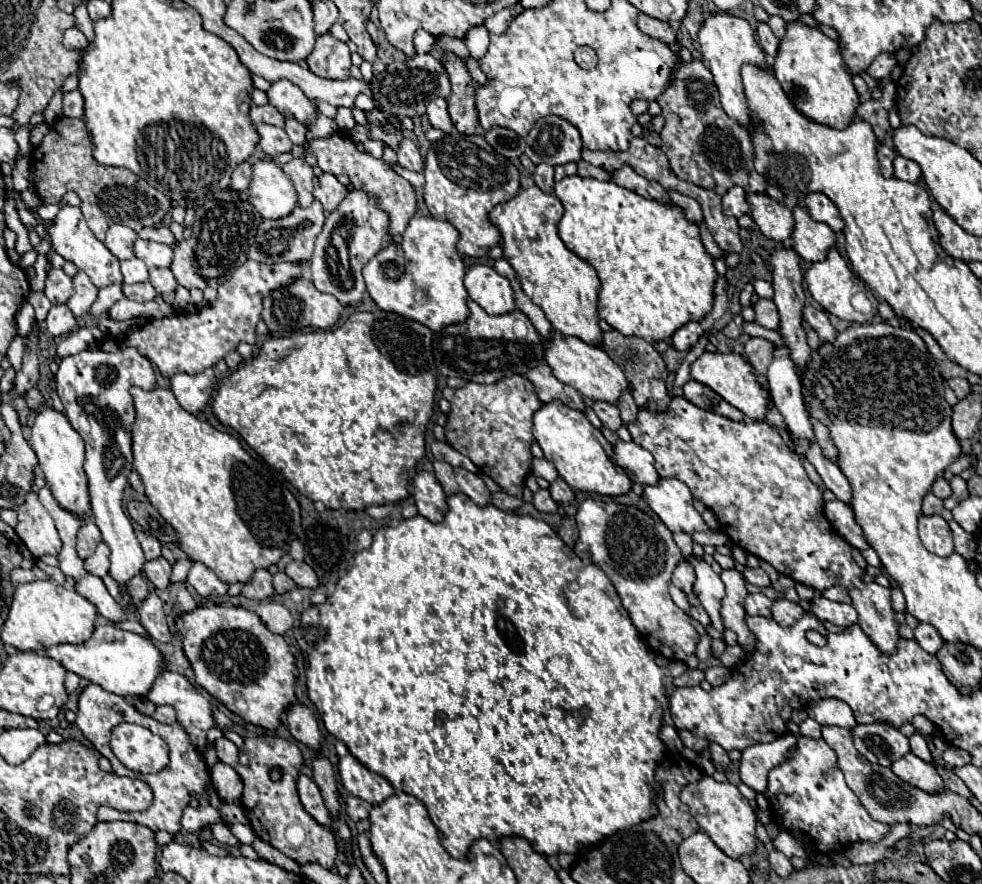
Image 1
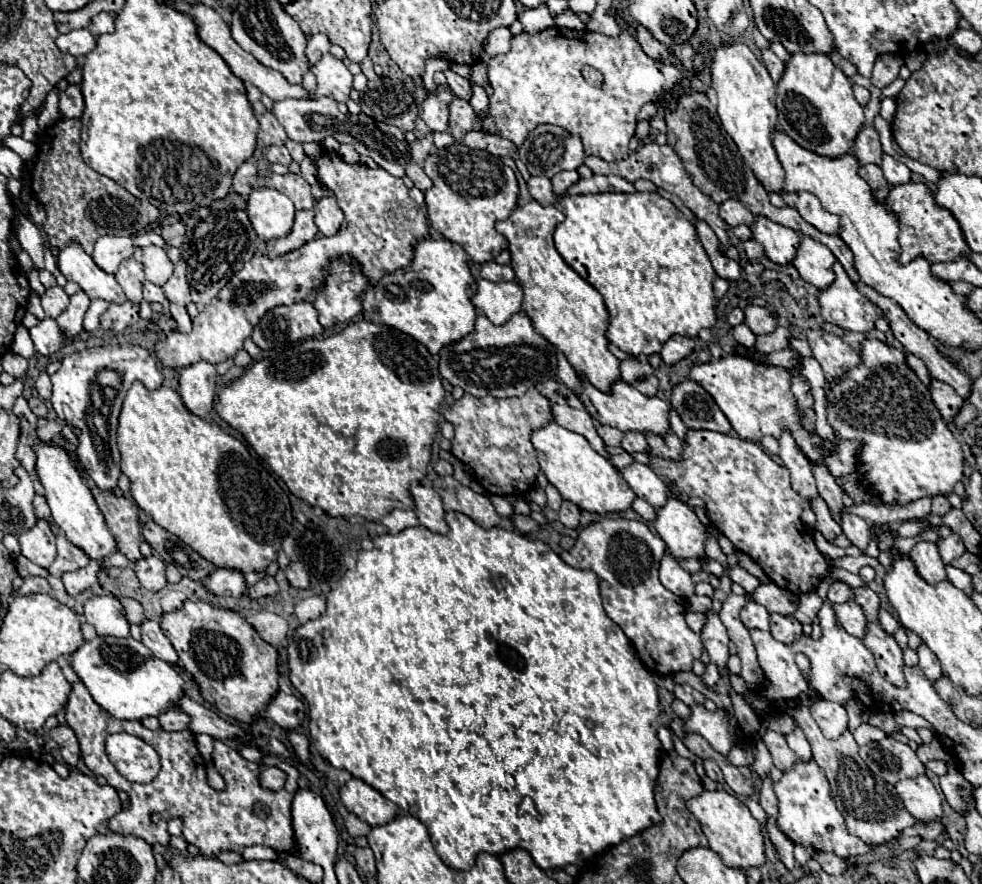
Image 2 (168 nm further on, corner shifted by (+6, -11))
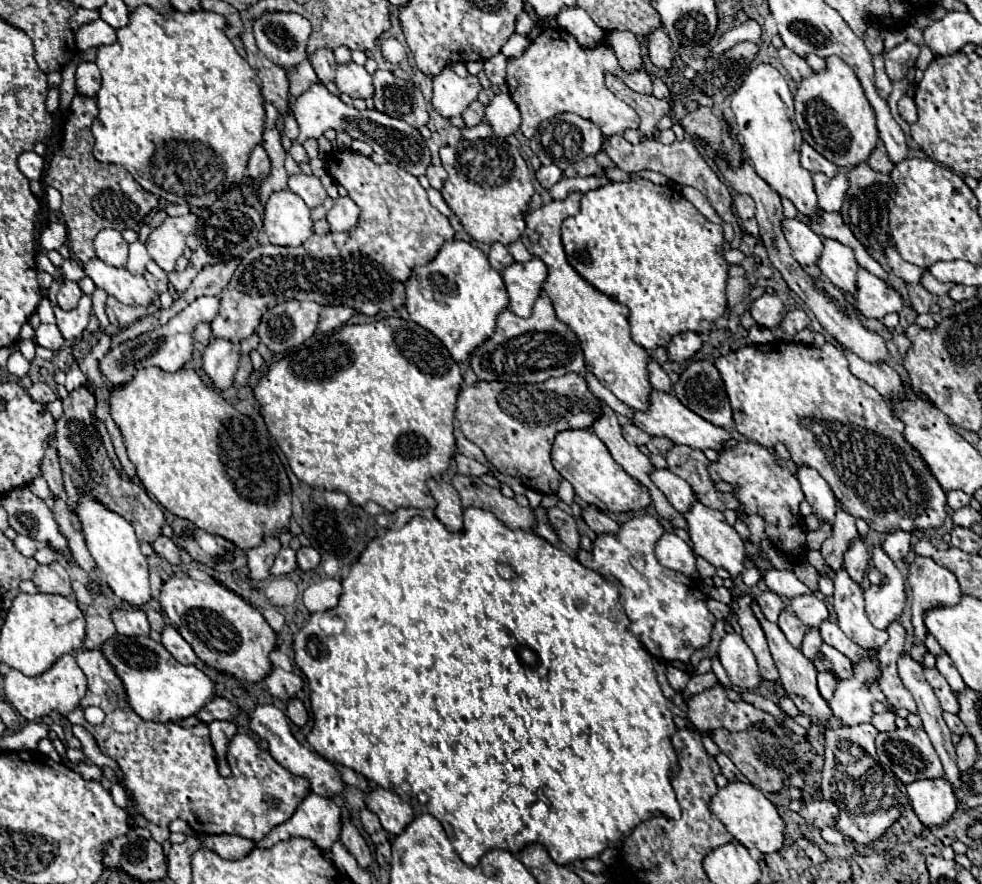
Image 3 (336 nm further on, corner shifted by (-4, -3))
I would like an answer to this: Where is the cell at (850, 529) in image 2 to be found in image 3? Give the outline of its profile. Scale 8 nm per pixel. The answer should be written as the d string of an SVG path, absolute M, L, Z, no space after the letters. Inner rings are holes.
M880 544L872 546L870 556L872 556L874 566L882 572L884 582L864 590L866 614L868 614L868 620L872 622L872 626L886 630L888 624L898 620L902 614L904 602L906 602L904 580Z

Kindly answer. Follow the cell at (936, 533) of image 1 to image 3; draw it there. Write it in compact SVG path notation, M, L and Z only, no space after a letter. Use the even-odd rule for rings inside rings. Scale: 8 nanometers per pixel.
M916 556L908 568L908 582L912 588L912 624L916 642L924 642L926 626L924 612L934 606L952 606L958 604L962 590L956 582L956 576L926 556Z

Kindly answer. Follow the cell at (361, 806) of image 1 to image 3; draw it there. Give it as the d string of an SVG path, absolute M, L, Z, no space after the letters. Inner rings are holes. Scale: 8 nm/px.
M368 808L360 810L360 822L362 822L364 830L366 830L369 835L382 829L380 820L378 820L378 818L376 818L376 814L372 814Z

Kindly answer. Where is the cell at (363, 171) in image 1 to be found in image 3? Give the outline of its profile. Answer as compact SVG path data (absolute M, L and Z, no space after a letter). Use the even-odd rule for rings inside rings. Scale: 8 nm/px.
M352 150L336 152L328 164L330 176L348 190L348 196L360 206L360 218L354 230L350 232L328 232L326 236L312 234L304 244L292 246L274 246L258 244L246 256L242 256L240 266L232 274L230 284L220 294L220 310L212 320L210 340L222 338L228 342L242 342L252 336L258 328L258 322L266 310L286 300L312 300L322 306L352 306L354 310L374 316L378 312L390 312L404 304L404 282L408 280L414 266L428 264L440 250L440 246L454 238L454 230L444 214L440 214L428 202L426 190L416 176L408 174L400 166L376 164L372 158L356 154Z

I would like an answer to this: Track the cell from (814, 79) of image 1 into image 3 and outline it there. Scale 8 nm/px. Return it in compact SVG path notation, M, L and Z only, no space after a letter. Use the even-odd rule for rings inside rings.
M836 56L826 58L824 70L798 82L794 108L796 124L800 126L804 140L840 168L852 168L864 162L878 144L876 116L872 114L872 106L860 86L860 80L854 70Z

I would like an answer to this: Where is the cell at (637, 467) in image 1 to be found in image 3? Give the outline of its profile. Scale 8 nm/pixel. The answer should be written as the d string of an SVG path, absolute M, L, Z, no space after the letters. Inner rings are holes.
M652 468L650 480L668 498L668 502L682 514L696 500L690 484L686 480L682 480L680 476L676 476L674 472L670 472L668 468Z

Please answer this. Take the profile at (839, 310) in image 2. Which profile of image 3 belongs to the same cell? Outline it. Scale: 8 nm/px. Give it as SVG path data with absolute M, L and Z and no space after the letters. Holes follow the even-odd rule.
M858 268L856 278L856 308L864 318L878 318L882 320L888 312L900 312L904 308L902 294L890 288L880 278L872 276L864 268Z

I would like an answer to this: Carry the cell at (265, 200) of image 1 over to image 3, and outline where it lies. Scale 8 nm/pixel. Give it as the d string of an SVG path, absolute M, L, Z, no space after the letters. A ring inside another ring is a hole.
M280 190L264 204L264 232L272 244L278 246L300 246L312 234L310 208L306 202L290 192Z

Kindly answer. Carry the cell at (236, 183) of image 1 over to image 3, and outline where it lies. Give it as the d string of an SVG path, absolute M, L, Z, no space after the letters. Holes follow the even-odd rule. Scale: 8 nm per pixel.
M256 146L248 160L248 174L254 180L264 180L270 174L270 160L262 146Z

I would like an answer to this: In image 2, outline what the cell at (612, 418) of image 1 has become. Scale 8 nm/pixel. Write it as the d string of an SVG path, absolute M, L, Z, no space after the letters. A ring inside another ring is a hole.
M604 424L598 426L598 434L606 442L606 446L620 446L620 442L624 438L624 432L620 432L618 428L612 428L612 426L604 426Z

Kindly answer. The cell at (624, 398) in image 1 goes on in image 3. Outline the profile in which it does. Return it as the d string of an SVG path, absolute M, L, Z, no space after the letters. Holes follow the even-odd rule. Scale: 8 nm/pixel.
M652 438L648 444L648 450L652 452L652 454L660 454L660 456L666 456L666 452L668 452L668 448L672 446L672 442L668 442L668 438Z

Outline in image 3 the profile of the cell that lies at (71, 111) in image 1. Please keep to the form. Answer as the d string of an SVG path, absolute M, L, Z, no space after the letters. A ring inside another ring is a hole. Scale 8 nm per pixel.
M80 62L76 70L76 90L82 96L94 98L100 90L100 70L94 62Z

